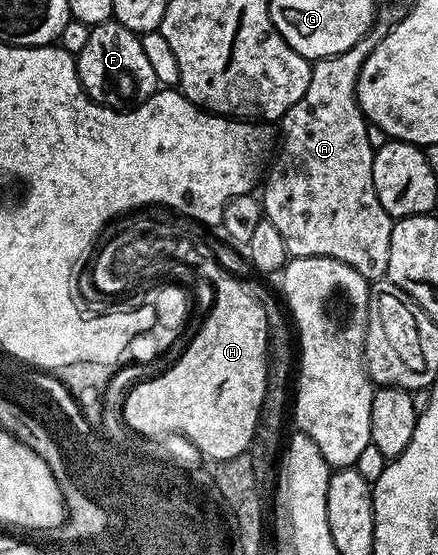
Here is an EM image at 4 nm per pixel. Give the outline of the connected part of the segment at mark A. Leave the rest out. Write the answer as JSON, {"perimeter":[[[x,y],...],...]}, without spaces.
{"perimeter":[[[372,33],[363,35],[344,53],[312,63],[310,81],[302,97],[278,123],[276,160],[274,155],[262,179],[262,215],[272,222],[274,229],[278,229],[278,237],[282,237],[289,256],[298,259],[330,257],[334,261],[350,265],[350,269],[362,273],[366,280],[380,281],[388,274],[390,233],[394,220],[386,213],[386,209],[382,209],[382,201],[378,201],[378,193],[374,189],[374,142],[368,136],[370,124],[364,118],[364,112],[360,110],[360,103],[356,100],[356,77],[366,57],[376,48],[378,39],[374,36]]]}

